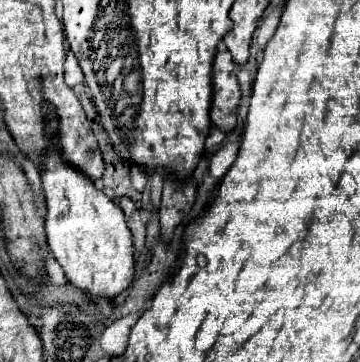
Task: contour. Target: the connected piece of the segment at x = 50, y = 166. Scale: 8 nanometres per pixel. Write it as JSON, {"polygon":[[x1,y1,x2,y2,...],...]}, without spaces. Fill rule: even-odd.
{"polygon":[[54,151,46,153,44,169,42,169,42,185,46,193,46,235,48,235,48,247,54,255,54,259,60,263,66,279,70,285,80,289,88,301,106,299,114,301,114,297,122,295,134,279,134,247,132,247,132,233,126,225,122,209,104,195,102,189,98,189,84,173,78,173,78,169,64,165,62,157]]}

